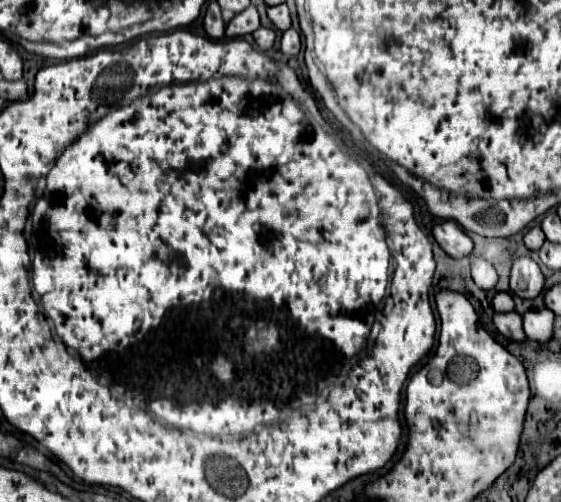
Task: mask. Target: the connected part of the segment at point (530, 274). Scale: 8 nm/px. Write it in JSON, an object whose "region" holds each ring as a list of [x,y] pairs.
{"region":[[[519,257],[511,269],[511,293],[521,299],[535,299],[545,287],[545,277],[531,257]]]}

